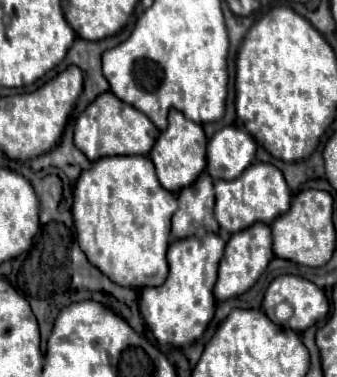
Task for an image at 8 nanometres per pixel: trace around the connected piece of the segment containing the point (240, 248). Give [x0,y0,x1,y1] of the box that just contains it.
[213,225,273,303]

